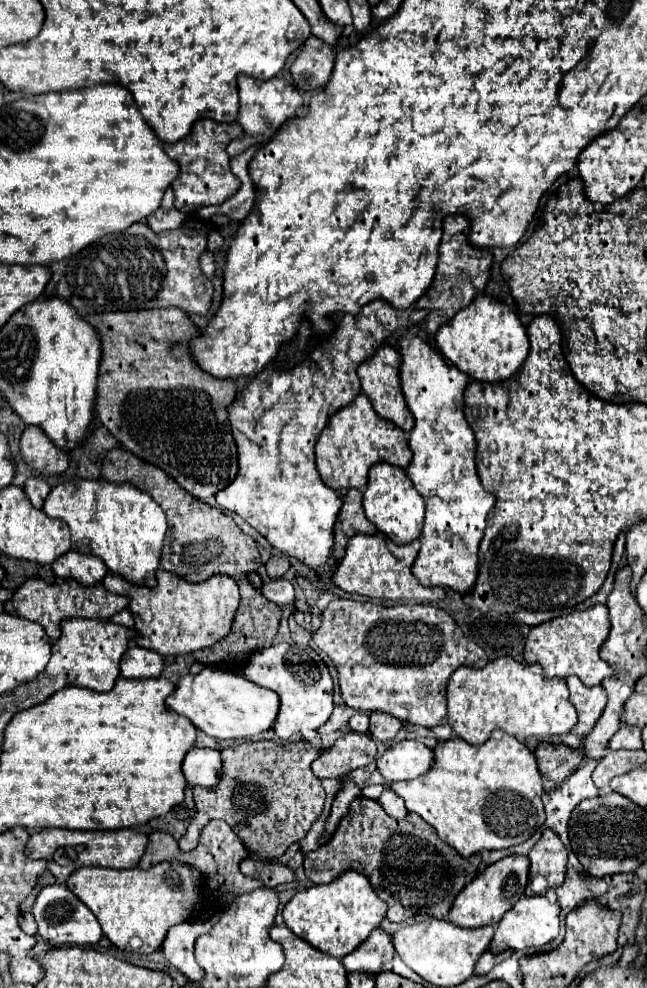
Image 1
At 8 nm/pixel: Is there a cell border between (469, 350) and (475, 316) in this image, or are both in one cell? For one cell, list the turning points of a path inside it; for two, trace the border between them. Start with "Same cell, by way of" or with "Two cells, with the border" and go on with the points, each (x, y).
Same cell, by way of (467, 331)

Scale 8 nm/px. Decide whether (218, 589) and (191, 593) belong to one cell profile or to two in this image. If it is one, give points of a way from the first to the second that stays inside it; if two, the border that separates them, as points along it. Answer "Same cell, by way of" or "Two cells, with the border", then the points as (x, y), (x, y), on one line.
Same cell, by way of (205, 594)

